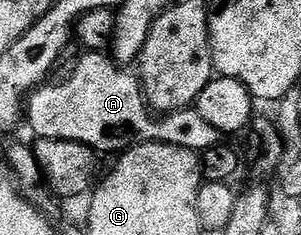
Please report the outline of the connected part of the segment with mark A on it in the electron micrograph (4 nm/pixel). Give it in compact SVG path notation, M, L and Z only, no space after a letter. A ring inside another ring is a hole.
M89 51L81 54L71 67L72 72L69 73L68 80L64 84L45 82L26 100L26 123L32 126L33 136L36 139L78 141L97 153L103 153L103 151L123 153L128 148L135 147L137 143L165 143L174 145L178 149L203 153L222 141L220 131L214 129L214 125L209 125L203 119L202 113L198 113L192 107L183 107L181 111L169 111L157 117L144 99L144 90L140 87L139 78L133 72L131 75L128 72L131 70L117 63L111 54Z

